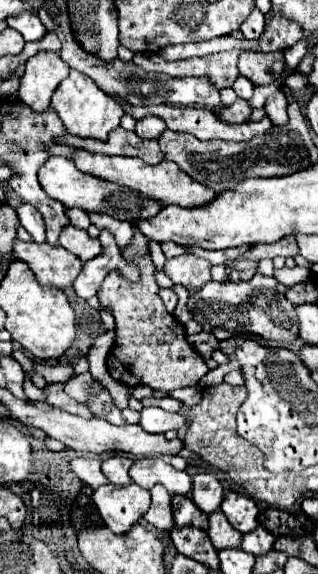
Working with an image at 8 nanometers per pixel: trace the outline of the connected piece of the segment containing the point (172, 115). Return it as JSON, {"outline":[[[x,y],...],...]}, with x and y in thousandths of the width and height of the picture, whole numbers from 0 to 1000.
{"outline":[[[362,169],[368,179],[381,179],[381,186],[393,190],[393,197],[406,197],[425,211],[443,211],[462,200],[487,200],[506,204],[519,211],[519,218],[538,228],[569,228],[569,232],[601,232],[632,246],[664,246],[664,242],[701,242],[701,246],[783,246],[802,235],[821,235],[833,228],[852,225],[852,211],[846,204],[827,204],[821,211],[802,214],[758,214],[758,218],[714,218],[701,211],[682,207],[682,200],[664,190],[626,190],[626,186],[538,186],[538,183],[443,183],[443,186],[418,186],[393,176],[374,176],[374,169]]]}

